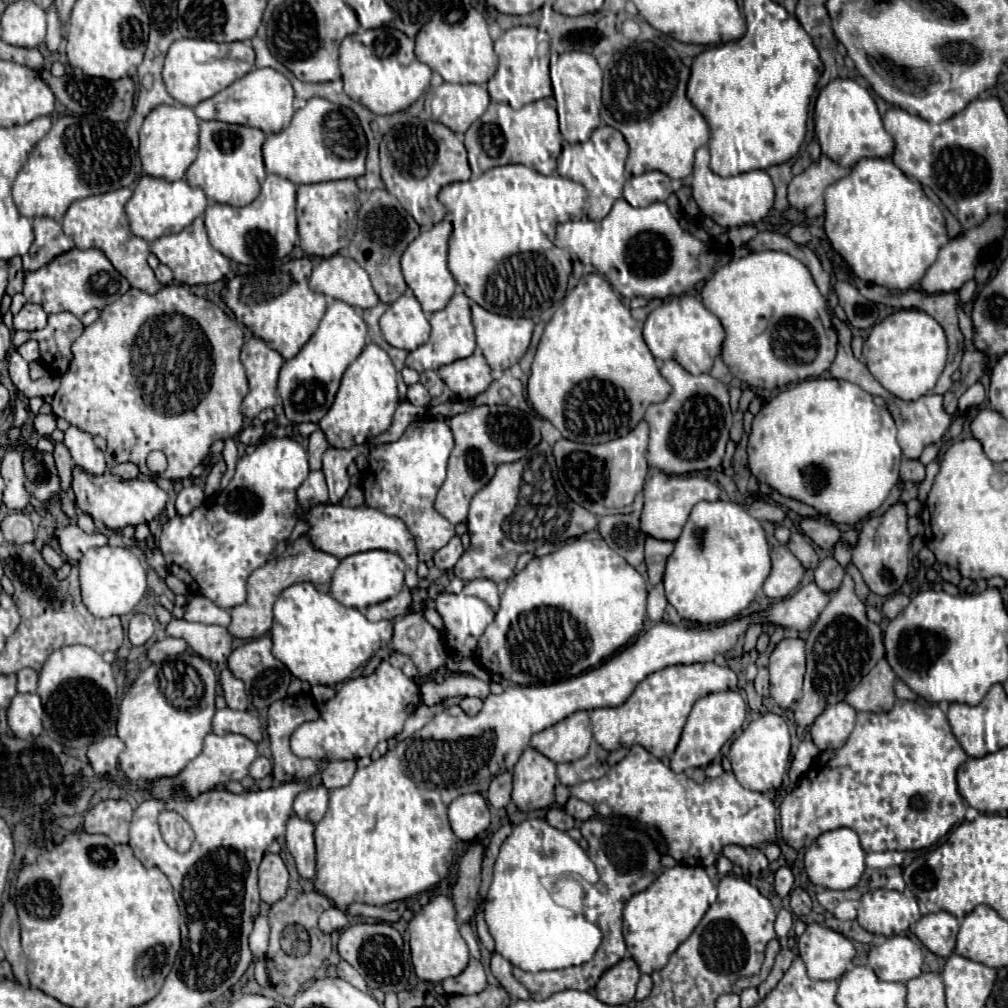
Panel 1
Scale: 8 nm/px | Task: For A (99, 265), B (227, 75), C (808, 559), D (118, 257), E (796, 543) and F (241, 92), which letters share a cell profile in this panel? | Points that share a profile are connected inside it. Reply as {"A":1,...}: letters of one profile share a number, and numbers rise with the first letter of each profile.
{"A":1,"B":2,"C":3,"D":4,"E":3,"F":5}

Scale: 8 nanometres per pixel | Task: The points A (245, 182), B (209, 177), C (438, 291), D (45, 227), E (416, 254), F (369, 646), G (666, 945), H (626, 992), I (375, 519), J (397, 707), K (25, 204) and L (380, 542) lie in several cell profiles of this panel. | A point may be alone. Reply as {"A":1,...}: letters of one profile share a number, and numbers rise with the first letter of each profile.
{"A":1,"B":1,"C":2,"D":3,"E":2,"F":4,"G":5,"H":6,"I":7,"J":8,"K":9,"L":7}

